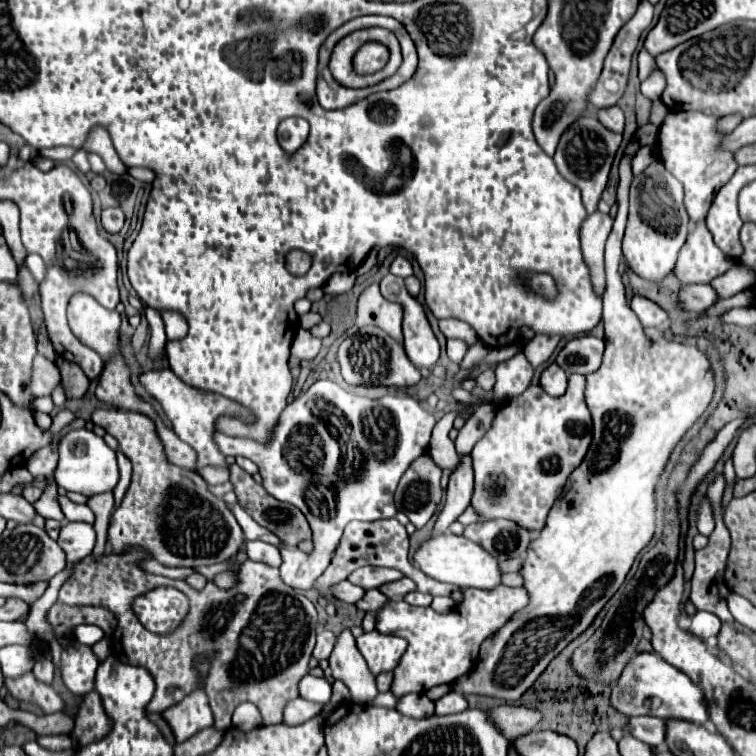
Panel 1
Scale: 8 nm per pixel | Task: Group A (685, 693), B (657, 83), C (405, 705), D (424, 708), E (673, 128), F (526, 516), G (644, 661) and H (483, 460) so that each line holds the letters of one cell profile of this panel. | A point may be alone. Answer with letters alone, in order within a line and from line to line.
A G
B
C D
E
F H

